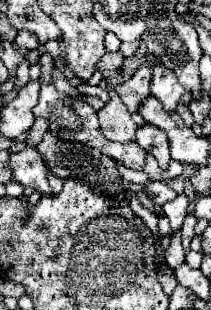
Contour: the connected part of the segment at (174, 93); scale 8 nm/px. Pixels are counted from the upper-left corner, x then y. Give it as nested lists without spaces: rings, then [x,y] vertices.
[[[153,65],[153,79],[151,79],[151,95],[157,97],[167,111],[175,111],[177,103],[181,101],[189,105],[193,99],[190,91],[185,91],[177,81],[177,75],[163,65]]]

